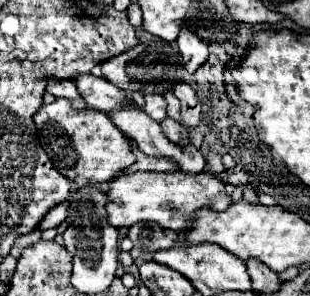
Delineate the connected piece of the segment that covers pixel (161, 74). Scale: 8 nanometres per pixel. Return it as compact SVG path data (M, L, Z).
M145 35L145 41L139 41L137 47L127 49L125 53L121 53L117 57L111 57L109 61L103 61L103 77L107 81L117 85L125 93L139 91L143 95L147 95L147 93L163 95L165 91L175 87L175 79L181 69L183 69L183 65L181 65L181 55L179 55L177 43L167 43L167 41L161 41L151 35Z

